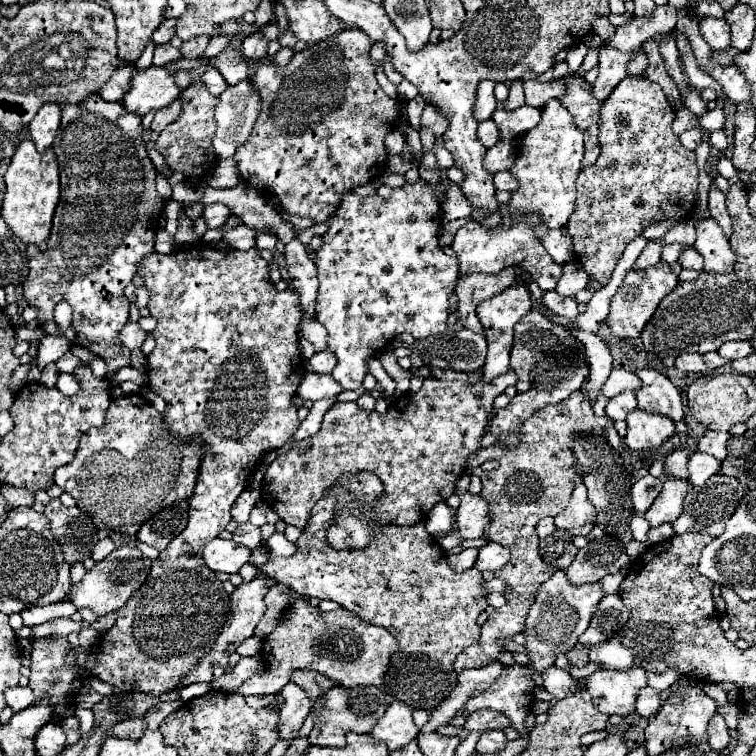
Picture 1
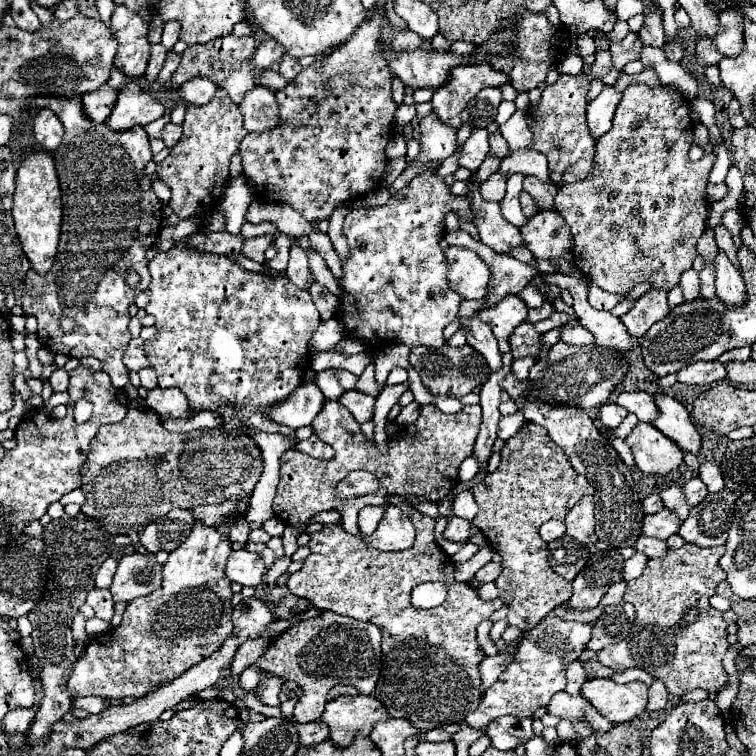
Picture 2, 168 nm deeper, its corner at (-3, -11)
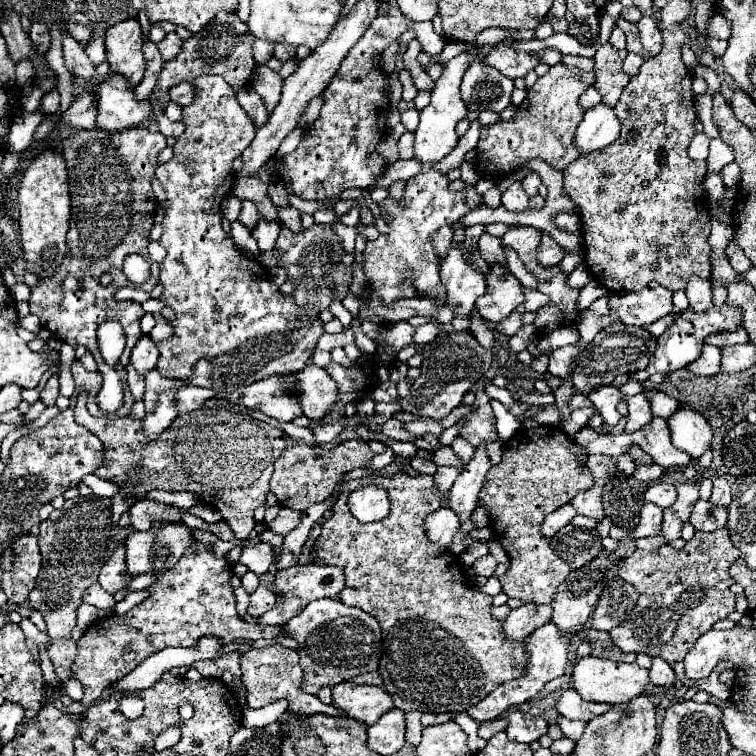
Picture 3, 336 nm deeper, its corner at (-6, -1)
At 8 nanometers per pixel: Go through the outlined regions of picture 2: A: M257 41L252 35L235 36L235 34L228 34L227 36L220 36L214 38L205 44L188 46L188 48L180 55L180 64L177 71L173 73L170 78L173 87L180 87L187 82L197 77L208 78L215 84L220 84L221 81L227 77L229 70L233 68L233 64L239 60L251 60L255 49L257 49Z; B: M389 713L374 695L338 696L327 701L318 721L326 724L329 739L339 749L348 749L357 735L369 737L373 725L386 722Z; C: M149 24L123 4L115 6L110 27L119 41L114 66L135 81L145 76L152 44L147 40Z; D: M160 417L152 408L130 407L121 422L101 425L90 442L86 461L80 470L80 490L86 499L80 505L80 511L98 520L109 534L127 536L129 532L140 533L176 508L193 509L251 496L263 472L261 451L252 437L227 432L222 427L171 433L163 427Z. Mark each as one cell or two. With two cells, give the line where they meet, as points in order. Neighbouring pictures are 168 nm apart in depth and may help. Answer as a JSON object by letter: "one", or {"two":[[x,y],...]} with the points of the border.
{"A":"one","B":"one","C":"one","D":"one"}

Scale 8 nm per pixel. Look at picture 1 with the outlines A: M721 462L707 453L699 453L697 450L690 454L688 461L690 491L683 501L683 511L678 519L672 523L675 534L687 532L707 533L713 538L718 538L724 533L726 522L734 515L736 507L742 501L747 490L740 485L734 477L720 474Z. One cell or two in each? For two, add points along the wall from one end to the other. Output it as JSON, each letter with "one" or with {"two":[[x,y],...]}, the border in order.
{"A":{"two":[[718,472],[716,471],[712,474],[703,484],[691,487]]}}

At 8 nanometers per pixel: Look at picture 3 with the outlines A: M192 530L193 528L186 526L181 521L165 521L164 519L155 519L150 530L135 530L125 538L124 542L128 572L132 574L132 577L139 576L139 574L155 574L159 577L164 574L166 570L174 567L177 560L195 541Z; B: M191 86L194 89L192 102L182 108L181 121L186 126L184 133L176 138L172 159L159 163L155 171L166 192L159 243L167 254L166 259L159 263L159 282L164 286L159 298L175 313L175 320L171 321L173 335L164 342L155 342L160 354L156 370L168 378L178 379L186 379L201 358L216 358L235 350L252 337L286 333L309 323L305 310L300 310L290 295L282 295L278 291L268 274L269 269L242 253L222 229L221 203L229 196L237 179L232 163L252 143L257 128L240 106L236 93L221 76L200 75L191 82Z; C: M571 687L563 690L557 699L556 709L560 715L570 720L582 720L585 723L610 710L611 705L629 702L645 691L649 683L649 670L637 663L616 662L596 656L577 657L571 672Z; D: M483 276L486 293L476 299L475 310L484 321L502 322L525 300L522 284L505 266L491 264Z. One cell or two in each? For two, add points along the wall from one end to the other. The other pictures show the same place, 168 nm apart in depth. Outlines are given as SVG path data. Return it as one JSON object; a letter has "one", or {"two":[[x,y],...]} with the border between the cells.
{"A":"one","B":"one","C":{"two":[[571,687],[587,701],[611,704]]},"D":"one"}

